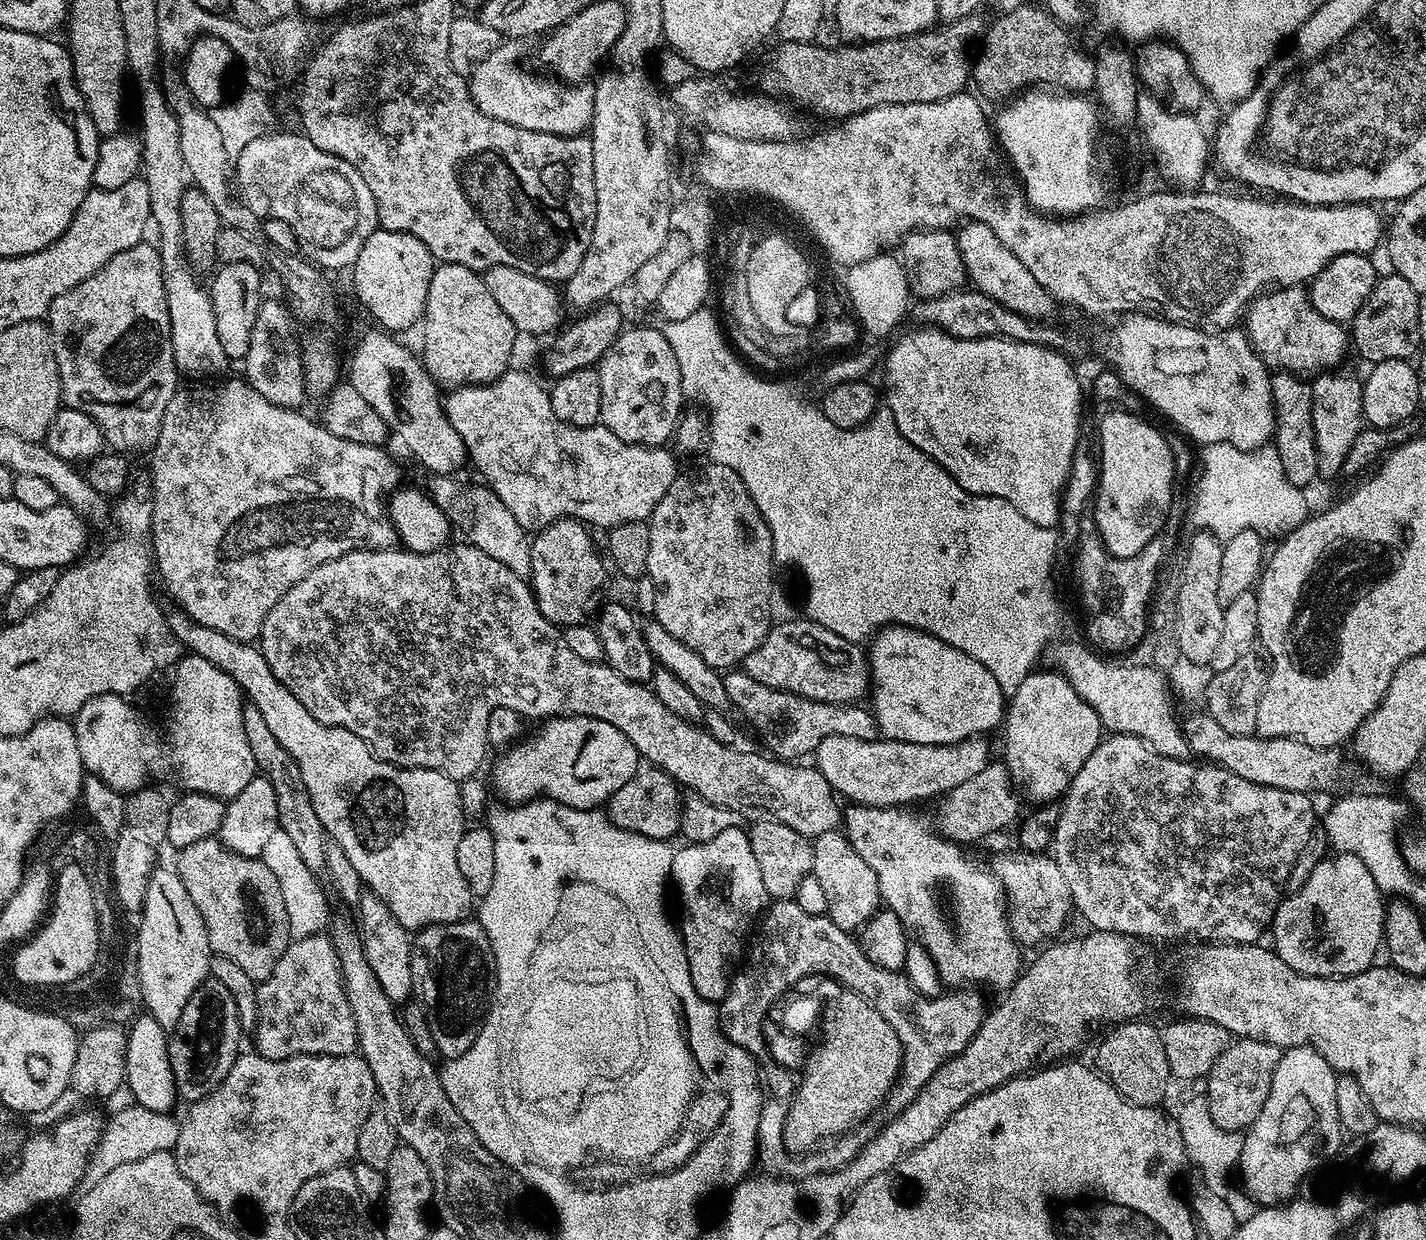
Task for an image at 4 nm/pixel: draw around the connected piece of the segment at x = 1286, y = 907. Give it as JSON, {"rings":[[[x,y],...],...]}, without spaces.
{"rings":[[[1332,854],[1329,860],[1318,861],[1313,866],[1312,873],[1305,878],[1304,885],[1297,892],[1290,892],[1281,899],[1279,906],[1276,908],[1276,915],[1272,917],[1270,925],[1270,937],[1272,936],[1273,942],[1271,941],[1271,943],[1274,945],[1274,951],[1277,956],[1282,958],[1282,962],[1286,962],[1286,966],[1290,966],[1294,971],[1300,972],[1304,976],[1339,978],[1342,976],[1353,976],[1355,972],[1363,972],[1364,969],[1371,968],[1377,963],[1376,951],[1381,951],[1382,941],[1384,939],[1384,910],[1386,900],[1383,900],[1382,891],[1375,884],[1369,870],[1367,870],[1366,866],[1363,865],[1363,862],[1358,857],[1349,854]]]}

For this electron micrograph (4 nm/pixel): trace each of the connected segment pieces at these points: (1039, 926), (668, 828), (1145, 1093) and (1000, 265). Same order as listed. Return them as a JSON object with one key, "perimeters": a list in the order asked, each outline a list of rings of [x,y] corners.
{"perimeters":[[[[1021,848],[1014,849],[1014,852],[1002,852],[996,855],[991,862],[988,862],[989,871],[999,881],[1004,891],[1005,903],[1008,914],[1008,928],[1015,937],[1017,943],[1027,947],[1040,942],[1045,943],[1053,939],[1062,928],[1068,910],[1071,911],[1071,896],[1066,886],[1065,875],[1061,872],[1055,859],[1046,852],[1025,852]]],[[[644,768],[626,782],[625,786],[615,791],[604,806],[607,820],[626,831],[640,833],[644,836],[667,841],[680,827],[682,796],[679,796],[679,785],[660,769]]],[[[1137,1018],[1120,1022],[1096,1048],[1096,1064],[1101,1076],[1119,1090],[1132,1104],[1156,1106],[1161,1103],[1168,1080],[1173,1077],[1170,1062],[1166,1062],[1164,1038],[1159,1027],[1143,1024]]],[[[965,223],[959,229],[956,244],[960,248],[964,269],[975,291],[994,298],[994,302],[1002,302],[1002,306],[1028,316],[1031,320],[1051,317],[1054,297],[1044,288],[1041,280],[1034,278],[1034,274],[1030,274],[1030,270],[1026,270],[1026,266],[1018,262],[1018,257],[1010,251],[1010,246],[1005,246],[1002,238],[998,238],[998,234],[990,230],[990,226]]]]}

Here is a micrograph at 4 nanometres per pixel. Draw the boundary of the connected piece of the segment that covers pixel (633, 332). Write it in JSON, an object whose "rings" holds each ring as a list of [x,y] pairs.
{"rings":[[[625,327],[610,346],[610,350],[606,350],[606,354],[600,359],[598,371],[602,382],[600,423],[605,428],[609,428],[614,434],[618,434],[618,438],[622,438],[622,442],[630,442],[631,444],[664,446],[673,439],[677,425],[682,419],[680,407],[685,406],[686,399],[682,392],[678,358],[674,356],[670,342],[667,341],[659,327]]]}

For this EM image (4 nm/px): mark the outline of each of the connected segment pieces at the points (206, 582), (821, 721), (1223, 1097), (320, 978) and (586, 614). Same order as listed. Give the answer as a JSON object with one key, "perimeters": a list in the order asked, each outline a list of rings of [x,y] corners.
{"perimeters":[[[[221,379],[221,384],[200,382],[197,383],[200,384],[197,388],[177,387],[166,406],[160,433],[150,449],[150,455],[152,455],[150,547],[156,554],[164,551],[164,556],[155,557],[154,568],[159,579],[160,576],[164,579],[164,588],[169,592],[165,593],[177,608],[183,608],[187,616],[194,618],[194,622],[202,626],[210,626],[210,630],[218,630],[235,640],[252,642],[259,637],[266,614],[276,605],[282,594],[295,586],[303,576],[310,574],[326,562],[337,560],[339,556],[344,556],[347,552],[355,552],[363,547],[390,548],[397,543],[396,527],[392,525],[392,520],[388,517],[384,499],[386,494],[391,493],[401,483],[400,468],[388,460],[383,447],[375,444],[346,442],[346,438],[338,438],[330,434],[330,430],[326,430],[324,425],[313,417],[312,421],[310,417],[303,416],[303,411],[295,408],[280,408],[267,401],[243,379],[226,379]]],[[[728,670],[723,673],[726,694],[730,694],[733,709],[741,712],[752,723],[752,728],[764,739],[764,744],[773,757],[785,762],[796,762],[799,756],[811,757],[822,738],[845,736],[846,738],[877,739],[876,717],[867,707],[823,704],[810,698],[802,698],[793,692],[783,692],[754,682],[743,670]]],[[[1240,1038],[1230,1043],[1214,1062],[1206,1077],[1206,1099],[1210,1118],[1222,1130],[1240,1134],[1251,1128],[1270,1094],[1270,1082],[1274,1082],[1281,1055],[1282,1049],[1270,1042]]],[[[319,934],[293,940],[278,958],[274,970],[259,981],[256,990],[255,1051],[271,1060],[285,1060],[291,1056],[351,1056],[357,1051],[356,1026],[350,1002],[344,992],[333,941]]],[[[565,518],[548,524],[531,537],[530,587],[536,596],[538,610],[551,624],[567,626],[589,623],[605,603],[604,583],[608,580],[609,569],[601,549],[600,552],[596,549],[591,534],[581,521]]]]}

